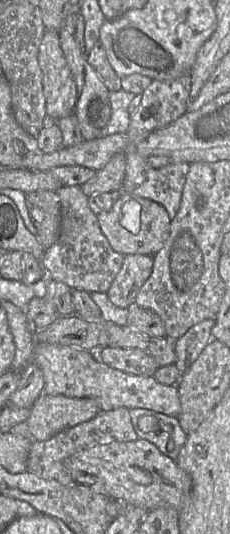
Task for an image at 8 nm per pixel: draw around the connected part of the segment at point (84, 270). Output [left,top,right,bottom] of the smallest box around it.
[42,186,124,293]

